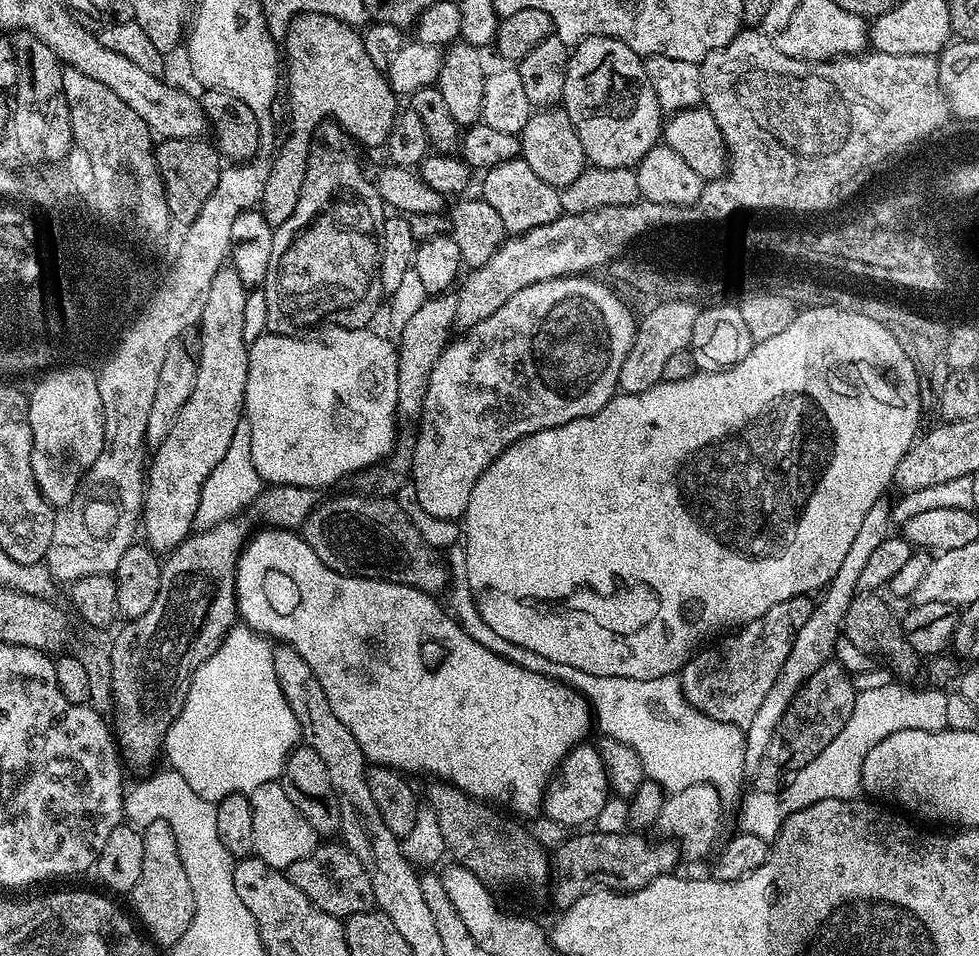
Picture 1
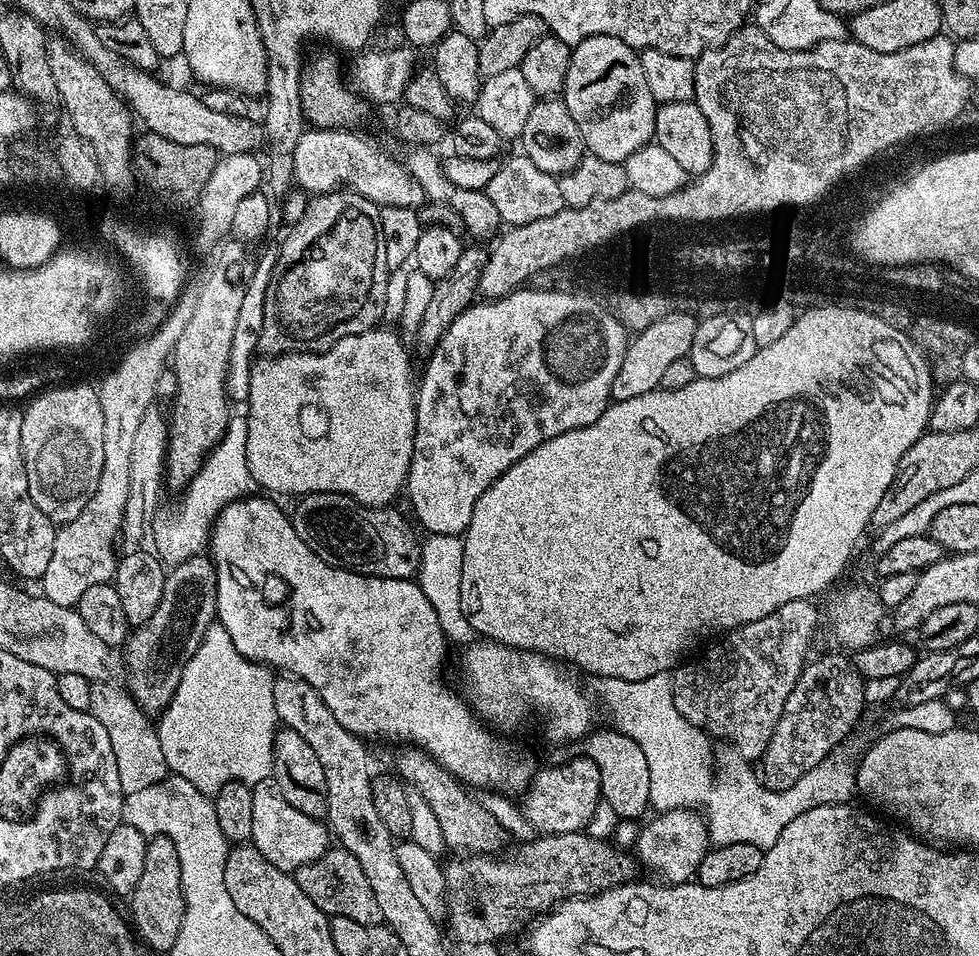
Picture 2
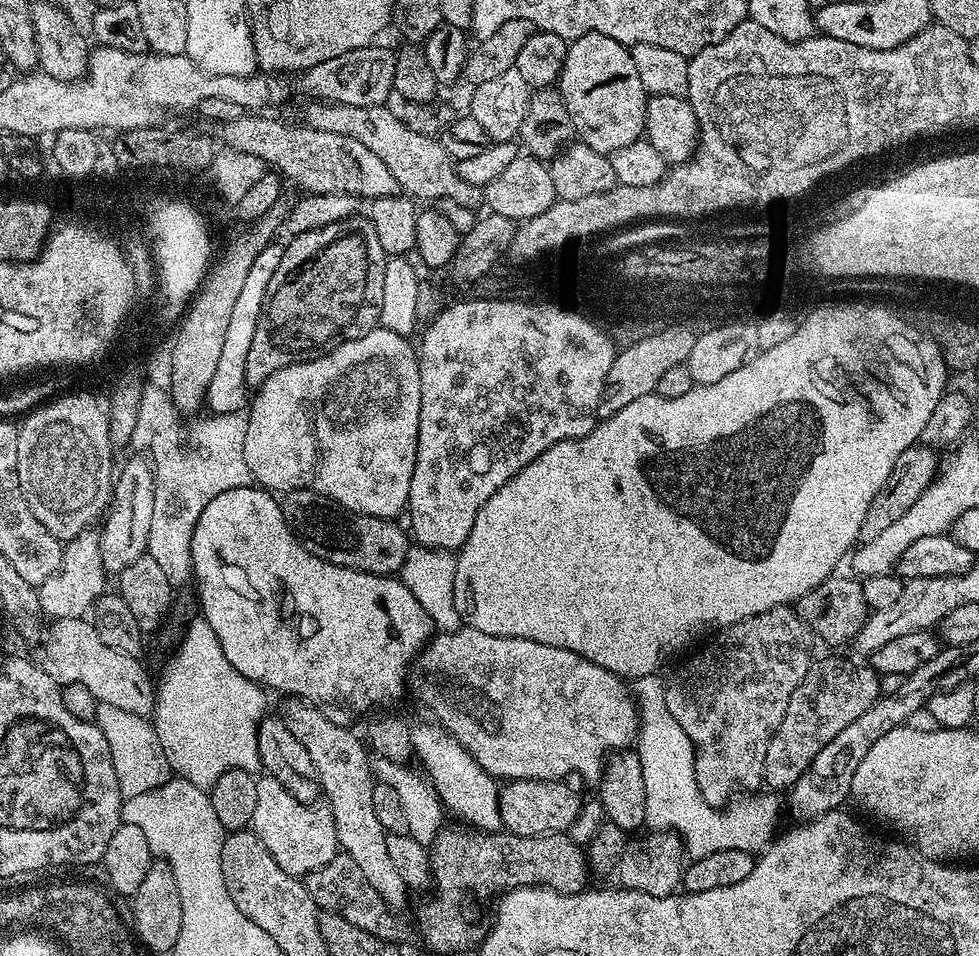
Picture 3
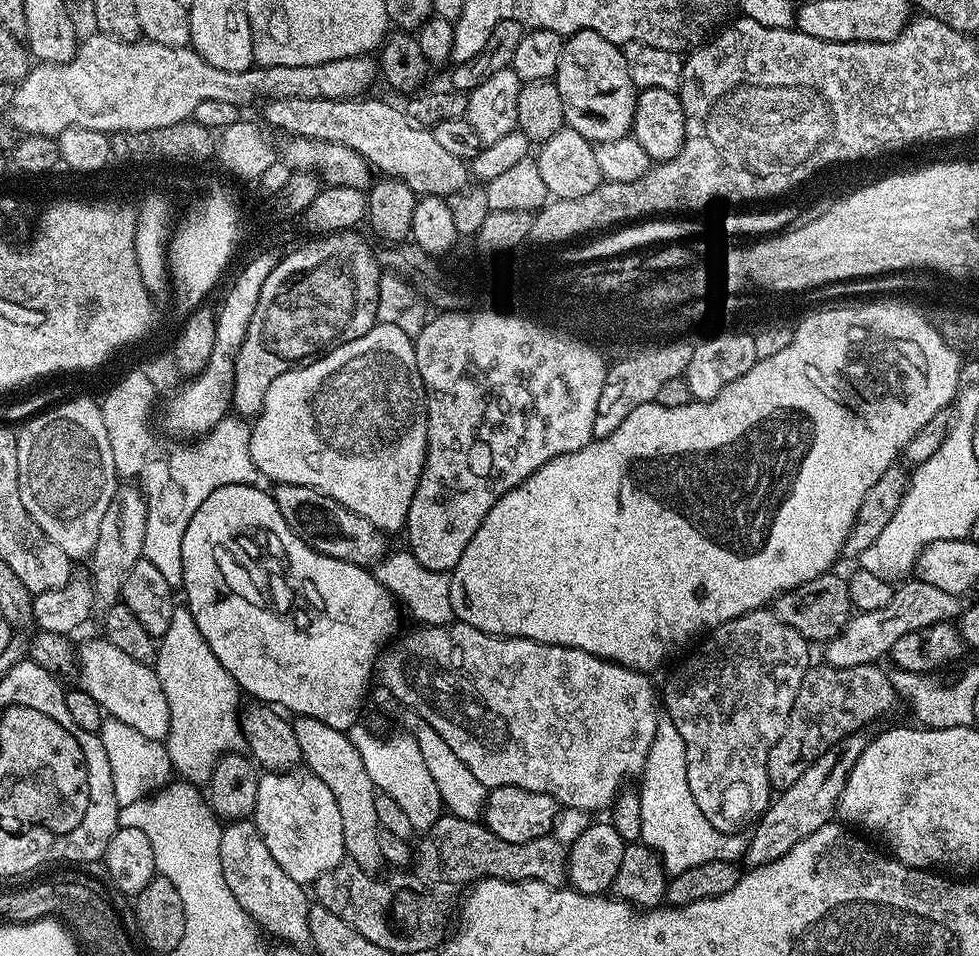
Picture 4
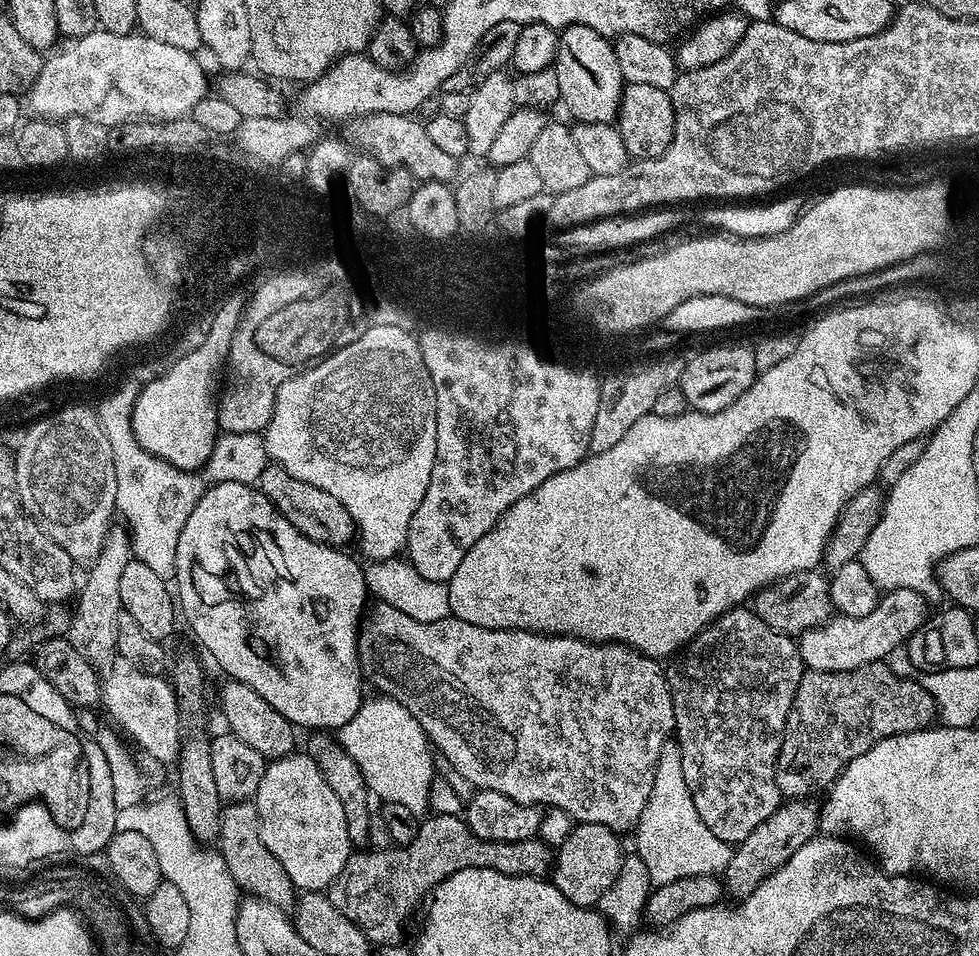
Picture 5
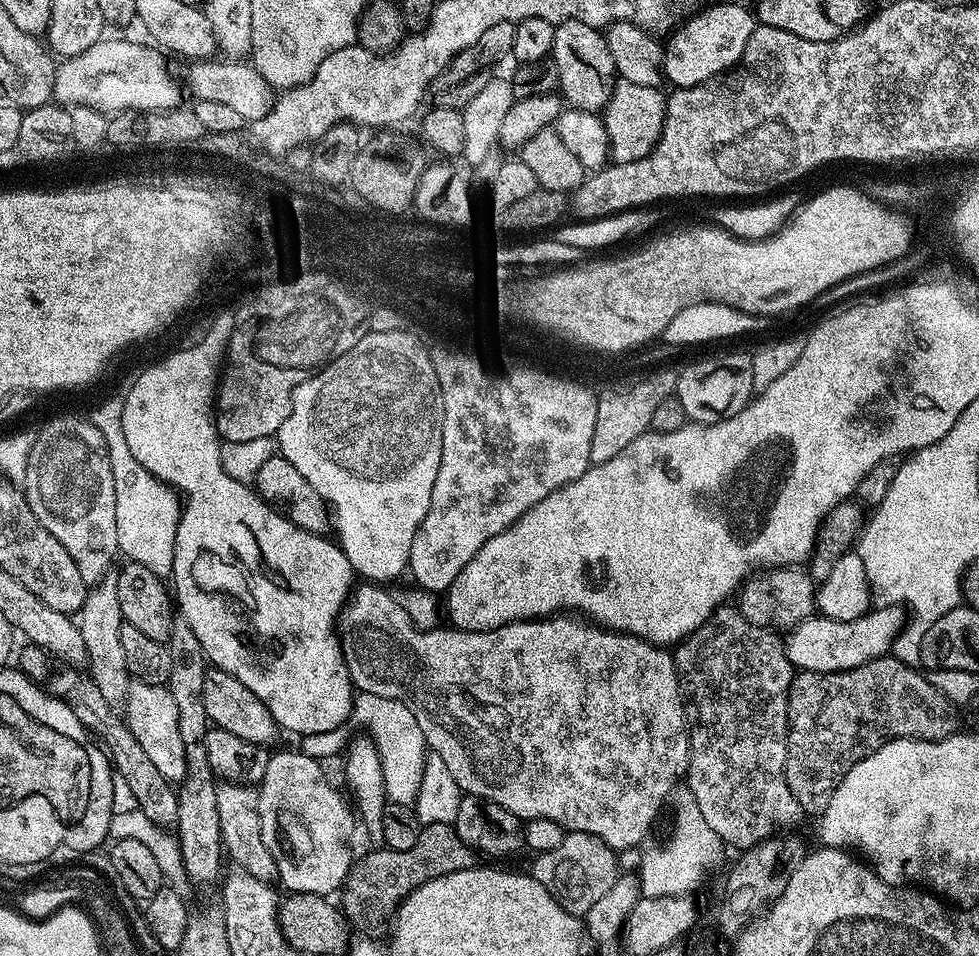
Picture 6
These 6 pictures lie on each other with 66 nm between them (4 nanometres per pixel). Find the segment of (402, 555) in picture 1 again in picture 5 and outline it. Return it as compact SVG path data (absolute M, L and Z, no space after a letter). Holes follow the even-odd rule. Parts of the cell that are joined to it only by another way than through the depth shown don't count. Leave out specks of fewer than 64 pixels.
M269 463L262 470L258 481L260 493L271 502L276 509L306 538L319 544L328 544L332 548L343 549L357 535L356 523L350 518L346 506L334 498L334 494L326 494L326 490L318 490L318 486L310 486L310 482L302 482L302 478L294 478L294 474L286 474L281 464Z

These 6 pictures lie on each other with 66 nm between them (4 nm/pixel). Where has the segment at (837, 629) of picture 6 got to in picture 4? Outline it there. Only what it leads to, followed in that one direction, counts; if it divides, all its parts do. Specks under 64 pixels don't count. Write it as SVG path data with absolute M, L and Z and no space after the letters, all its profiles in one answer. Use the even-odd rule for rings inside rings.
M909 579L893 591L890 602L886 602L882 610L853 615L845 628L827 641L825 648L828 649L825 650L823 659L835 668L875 664L883 661L883 656L885 659L891 653L894 642L898 642L898 638L903 638L905 634L910 634L910 630L922 630L926 626L955 621L961 611L961 597L947 593L946 590L938 590L938 586L930 586L930 582Z

